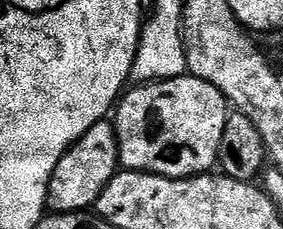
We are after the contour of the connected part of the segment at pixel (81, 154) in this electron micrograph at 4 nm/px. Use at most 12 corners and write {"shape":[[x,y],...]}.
{"shape":[[94,123],[62,155],[47,208],[91,210],[116,176],[115,124]]}

